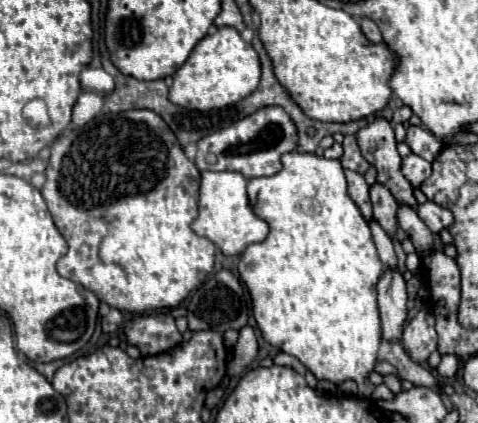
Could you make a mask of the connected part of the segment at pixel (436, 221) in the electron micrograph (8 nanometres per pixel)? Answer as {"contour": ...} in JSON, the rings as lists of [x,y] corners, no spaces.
{"contour":[[[425,201],[421,205],[417,205],[417,215],[423,219],[423,223],[433,231],[439,233],[441,229],[447,229],[453,223],[453,215],[451,211],[439,207],[433,201]]]}

